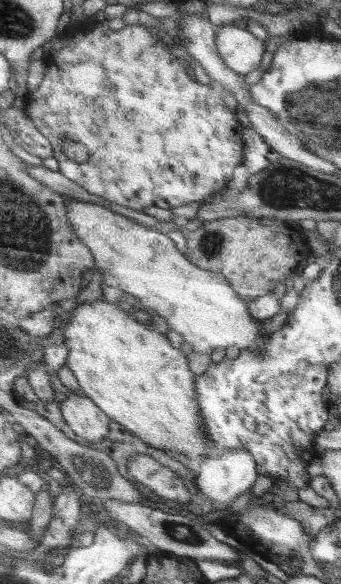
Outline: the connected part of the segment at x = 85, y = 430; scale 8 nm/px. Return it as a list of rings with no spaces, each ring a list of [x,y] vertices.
[[[83,391],[73,392],[61,402],[61,413],[71,431],[101,446],[109,435],[110,417]]]

